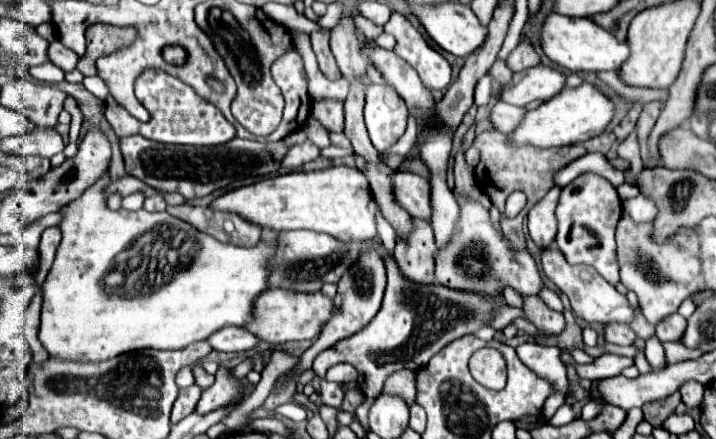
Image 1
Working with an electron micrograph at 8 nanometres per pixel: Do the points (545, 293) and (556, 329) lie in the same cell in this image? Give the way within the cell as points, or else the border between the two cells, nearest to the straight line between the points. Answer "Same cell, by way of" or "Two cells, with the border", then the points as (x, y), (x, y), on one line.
Two cells, with the border (538, 294), (539, 297), (546, 303), (546, 305), (548, 305), (548, 307), (554, 309), (554, 311), (562, 313)

